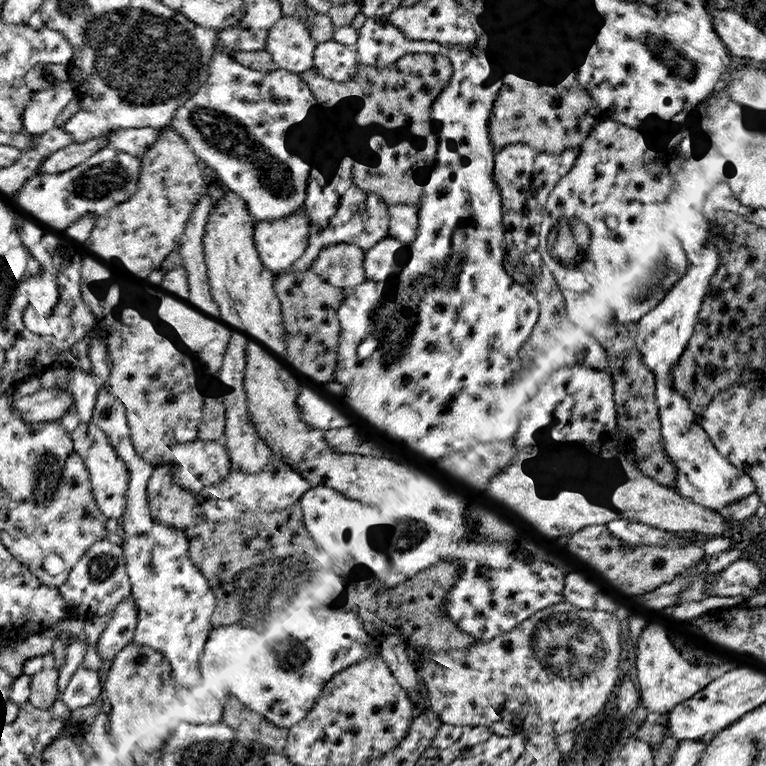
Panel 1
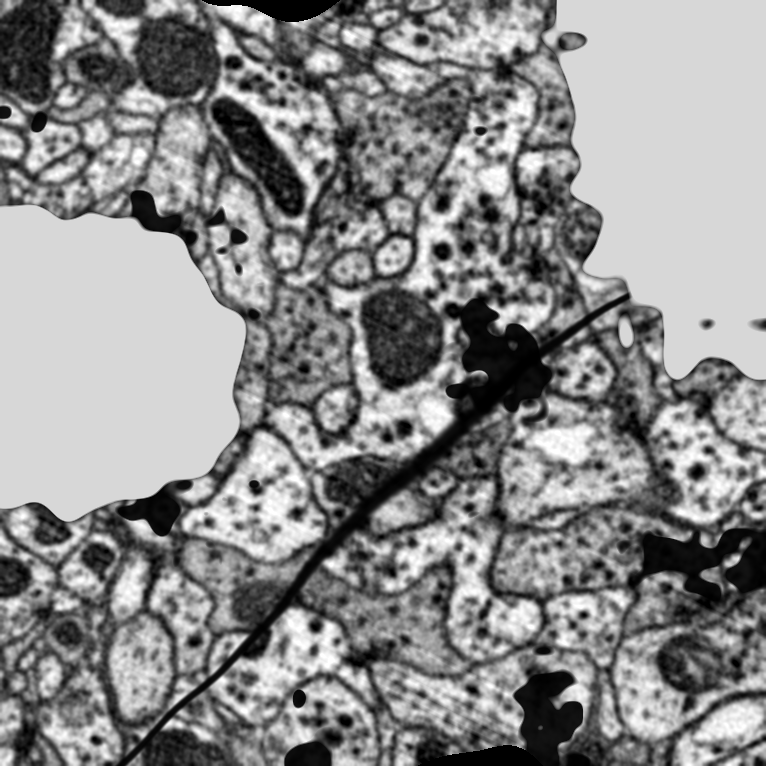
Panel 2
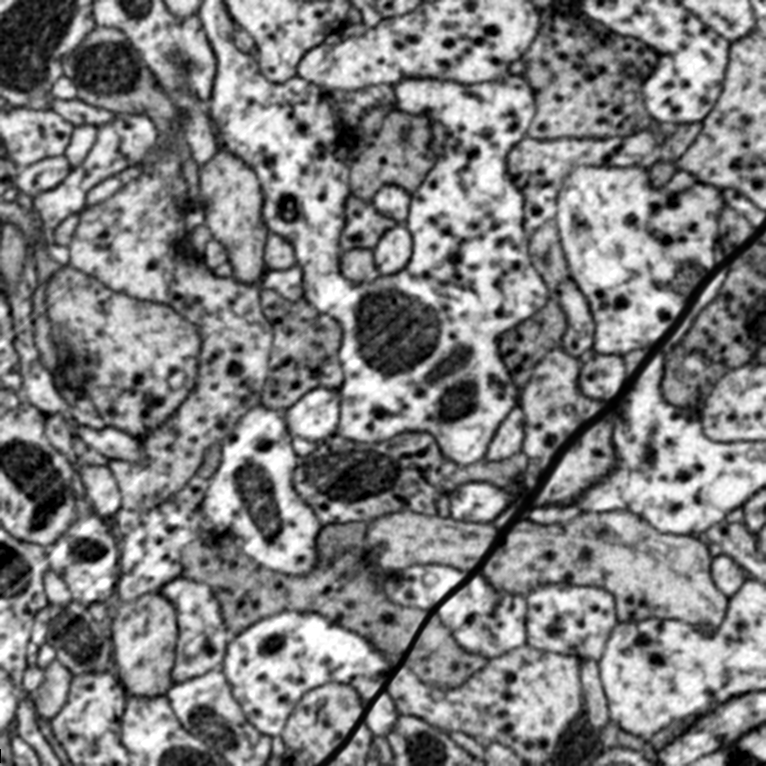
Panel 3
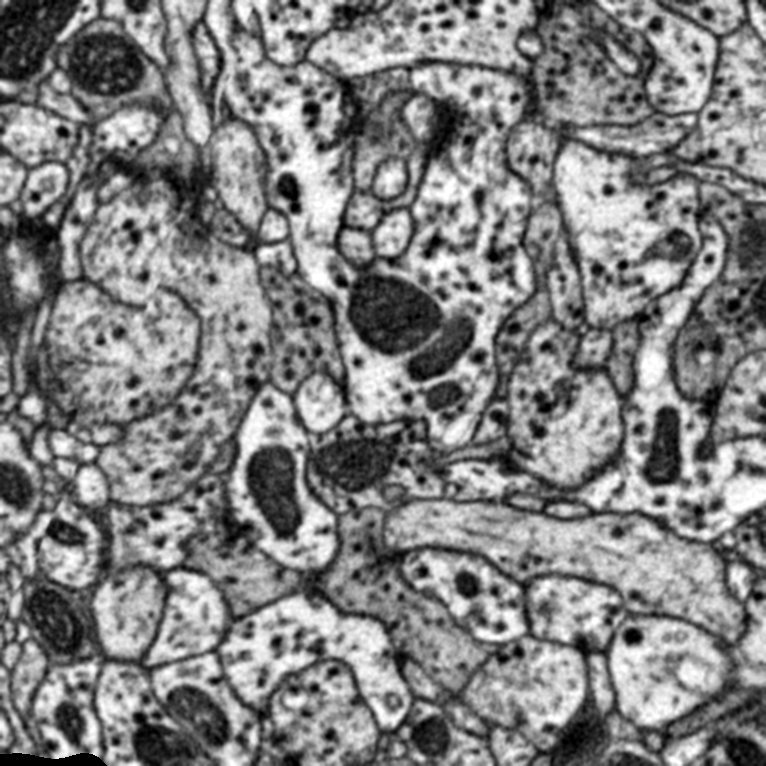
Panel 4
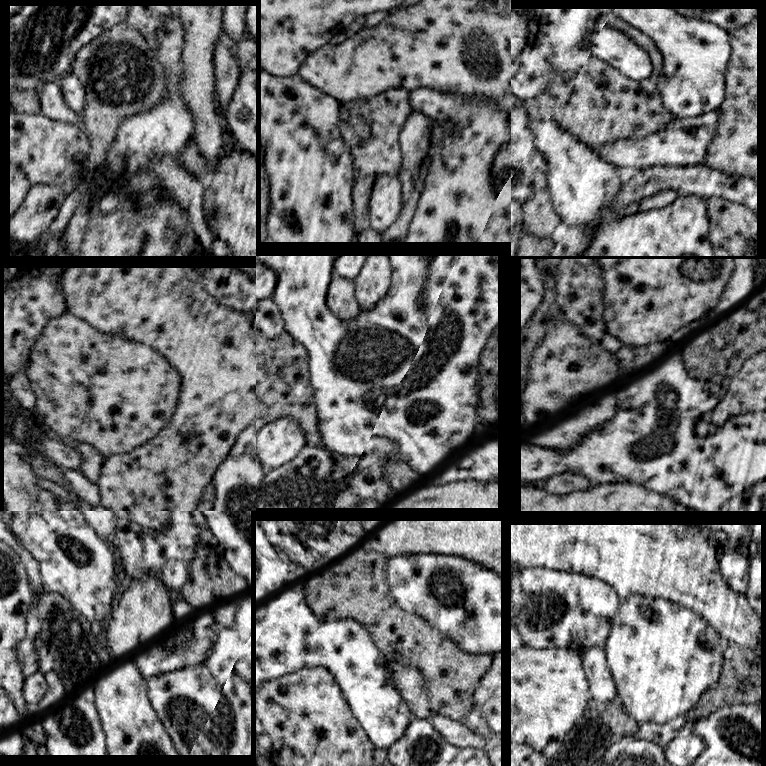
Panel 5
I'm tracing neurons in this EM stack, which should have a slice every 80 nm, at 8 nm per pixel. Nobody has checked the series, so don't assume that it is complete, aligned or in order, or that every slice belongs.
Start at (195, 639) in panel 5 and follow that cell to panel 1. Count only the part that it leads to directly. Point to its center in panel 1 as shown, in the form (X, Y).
(175, 606)

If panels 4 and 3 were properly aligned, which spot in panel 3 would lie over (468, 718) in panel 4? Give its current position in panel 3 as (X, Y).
(459, 731)

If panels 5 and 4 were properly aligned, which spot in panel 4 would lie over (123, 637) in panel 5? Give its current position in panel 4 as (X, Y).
(106, 603)

